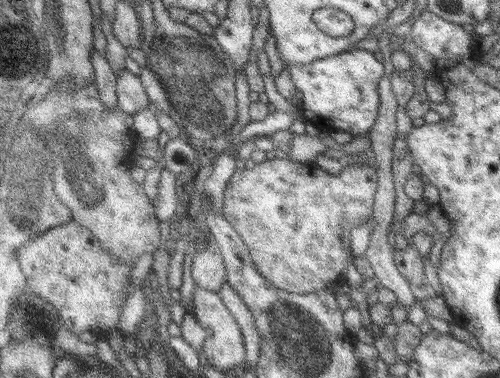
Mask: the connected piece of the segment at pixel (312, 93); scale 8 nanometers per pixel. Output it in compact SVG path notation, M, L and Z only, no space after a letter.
M355 49L344 51L338 54L313 60L308 64L288 64L284 63L283 68L290 77L291 84L295 90L300 92L301 103L298 108L303 115L304 121L310 121L318 131L347 132L351 137L364 136L374 124L378 110L378 91L377 84L384 72L382 62L374 58L374 53L370 51Z

